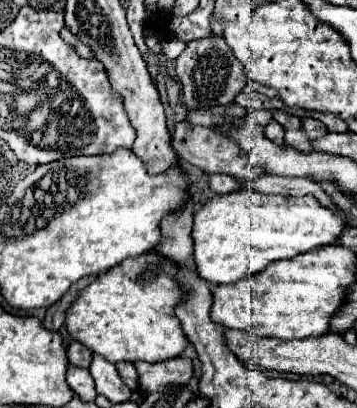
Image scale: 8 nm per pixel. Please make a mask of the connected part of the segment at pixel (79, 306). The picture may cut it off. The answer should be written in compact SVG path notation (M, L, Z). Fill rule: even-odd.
M157 252L123 260L123 264L117 264L111 272L103 272L103 276L97 276L79 290L75 302L67 308L65 330L73 340L85 344L113 364L123 360L159 362L179 356L187 346L187 338L173 308L185 294L175 282L175 274L175 264Z

